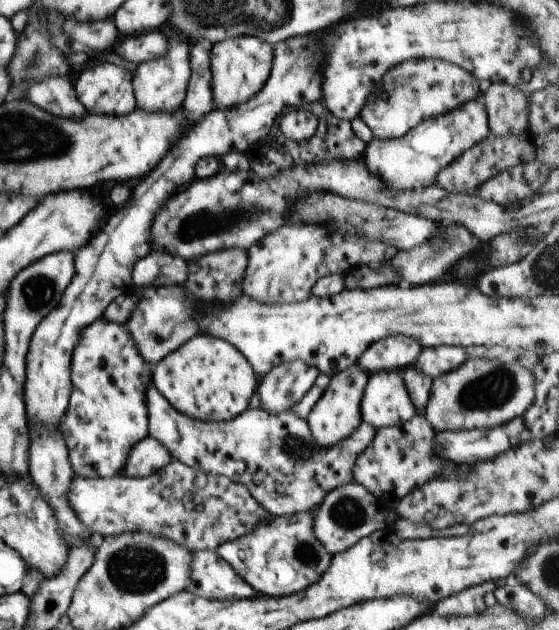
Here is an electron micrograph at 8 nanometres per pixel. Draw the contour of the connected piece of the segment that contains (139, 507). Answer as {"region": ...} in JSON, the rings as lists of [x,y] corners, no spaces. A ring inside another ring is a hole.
{"region":[[[176,459],[144,478],[127,478],[119,474],[112,478],[75,476],[66,498],[80,522],[97,539],[129,532],[146,532],[146,534],[152,534],[158,538],[166,538],[178,546],[184,546],[190,552],[216,551],[224,542],[232,542],[236,538],[250,534],[262,520],[266,520],[270,516],[246,486],[230,480],[227,476],[219,477],[215,474],[206,474],[203,470],[195,471]]]}

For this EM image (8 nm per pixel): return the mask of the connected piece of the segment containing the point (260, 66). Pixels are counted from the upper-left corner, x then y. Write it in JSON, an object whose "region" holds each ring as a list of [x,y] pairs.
{"region":[[[253,36],[226,38],[213,44],[210,54],[212,71],[212,102],[216,110],[228,110],[238,104],[248,102],[256,96],[270,78],[273,65],[273,46]]]}

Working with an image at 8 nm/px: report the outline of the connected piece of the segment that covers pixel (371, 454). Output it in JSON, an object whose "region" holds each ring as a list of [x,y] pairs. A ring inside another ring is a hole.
{"region":[[[424,414],[413,416],[400,426],[377,429],[370,446],[356,458],[355,469],[352,470],[355,482],[383,503],[392,504],[434,478],[466,474],[469,471],[466,463],[448,462],[434,453],[435,433]]]}

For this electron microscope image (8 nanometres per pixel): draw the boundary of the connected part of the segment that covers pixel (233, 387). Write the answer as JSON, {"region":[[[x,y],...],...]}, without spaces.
{"region":[[[198,335],[170,352],[152,371],[152,383],[174,410],[196,420],[222,422],[240,416],[257,391],[259,376],[244,355],[227,340]]]}

